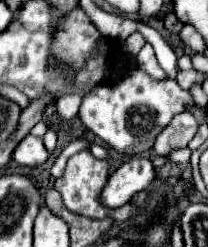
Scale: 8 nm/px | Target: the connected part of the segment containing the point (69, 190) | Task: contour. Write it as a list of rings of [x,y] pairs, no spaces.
[[[78,152],[78,154],[74,154],[74,156],[68,158],[66,170],[56,180],[54,188],[60,192],[66,208],[72,210],[72,212],[84,214],[88,218],[104,218],[104,216],[110,216],[116,224],[132,222],[134,216],[136,216],[136,206],[134,204],[124,204],[124,208],[116,208],[116,210],[104,210],[104,206],[100,206],[98,198],[100,198],[100,190],[104,188],[104,182],[106,180],[108,180],[108,162],[94,158],[90,152]]]

